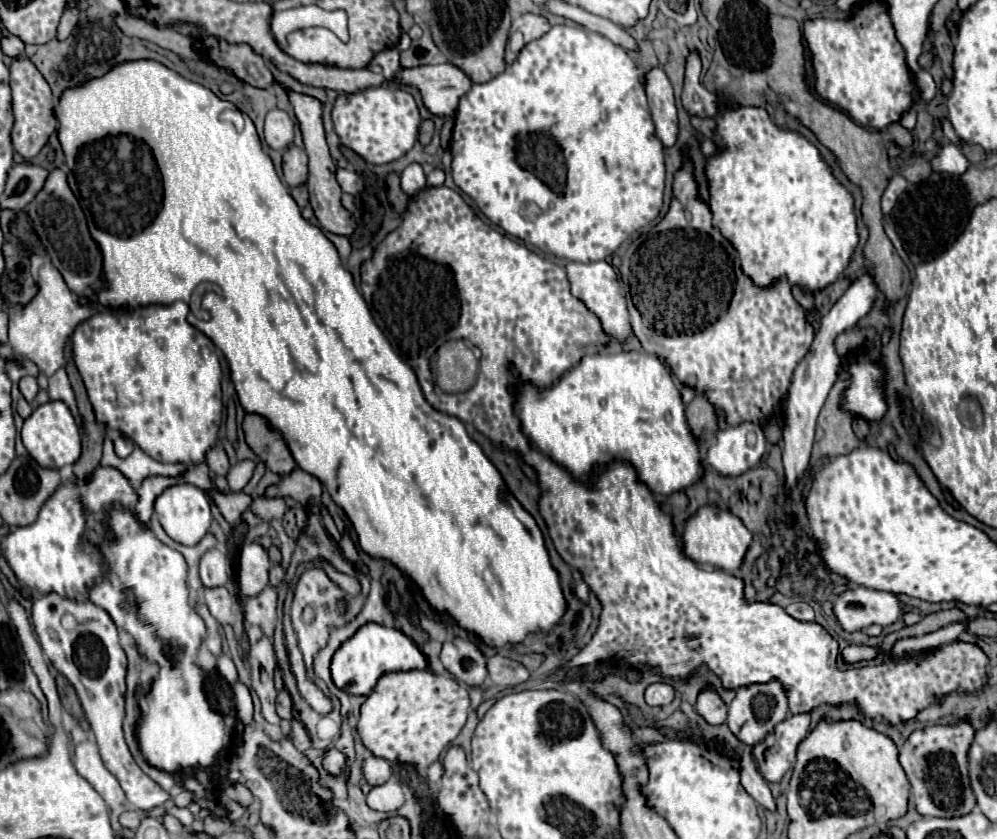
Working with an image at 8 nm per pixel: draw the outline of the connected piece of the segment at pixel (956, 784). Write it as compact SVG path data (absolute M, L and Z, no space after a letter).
M970 723L940 725L914 731L900 749L900 765L908 777L916 811L922 817L964 817L974 811L976 795L968 775L968 751L974 741Z

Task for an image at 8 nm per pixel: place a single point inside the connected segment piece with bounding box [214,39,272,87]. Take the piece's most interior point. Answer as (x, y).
(240, 59)

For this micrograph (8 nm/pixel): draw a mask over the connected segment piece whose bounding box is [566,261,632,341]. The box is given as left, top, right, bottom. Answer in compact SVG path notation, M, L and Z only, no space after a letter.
M570 261L570 263L566 263L566 275L568 275L568 281L572 285L572 295L578 297L578 299L582 299L586 303L586 307L596 317L600 317L604 331L608 335L620 339L620 341L626 339L632 329L630 329L630 323L628 323L626 299L620 293L620 283L618 283L618 277L616 277L612 265L606 263L606 261L592 261L592 263Z

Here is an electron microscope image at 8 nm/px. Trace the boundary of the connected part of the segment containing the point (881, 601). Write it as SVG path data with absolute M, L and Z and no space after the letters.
M864 587L846 589L840 597L832 597L834 613L844 631L858 631L872 623L890 625L904 615L904 603L892 593L880 593Z

